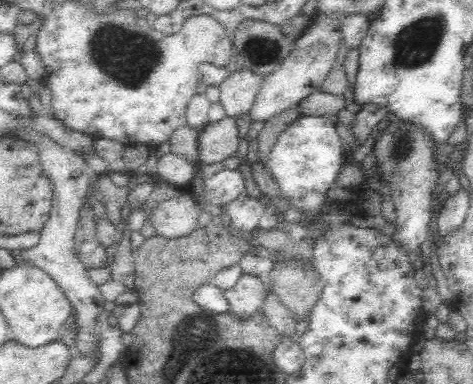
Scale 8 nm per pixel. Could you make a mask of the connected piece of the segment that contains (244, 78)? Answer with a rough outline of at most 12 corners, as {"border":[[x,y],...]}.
{"border":[[243,67],[219,84],[226,116],[246,119],[262,77]]}

